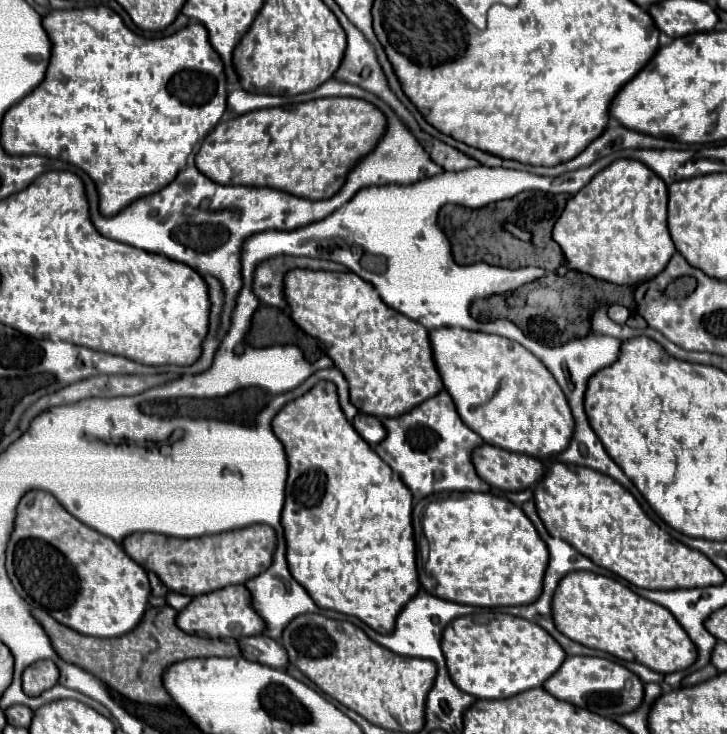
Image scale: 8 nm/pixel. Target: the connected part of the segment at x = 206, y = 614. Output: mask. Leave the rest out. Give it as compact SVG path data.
M227 585L223 589L197 595L191 599L191 603L179 611L177 615L177 627L185 633L199 635L199 637L215 637L215 639L239 639L257 635L265 629L265 623L261 617L251 609L251 595L245 589L245 585Z

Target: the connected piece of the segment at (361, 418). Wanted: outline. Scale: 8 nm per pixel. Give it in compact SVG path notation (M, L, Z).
M357 413L355 419L351 421L351 425L355 427L355 431L359 435L363 435L363 441L367 441L371 447L375 447L377 443L383 441L383 435L387 431L383 431L383 425L377 417L373 415L363 415L363 413Z

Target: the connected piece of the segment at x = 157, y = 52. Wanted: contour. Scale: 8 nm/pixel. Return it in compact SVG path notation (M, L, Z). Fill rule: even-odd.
M97 5L97 7L85 7L85 9L51 11L49 15L43 17L43 27L51 41L51 59L49 59L45 79L39 83L39 87L35 87L27 97L23 97L17 105L13 105L5 113L3 125L1 125L1 147L11 155L43 155L43 157L59 157L59 159L67 157L69 163L81 167L95 181L97 193L99 193L99 207L101 207L99 211L103 215L115 215L123 207L127 207L127 203L133 203L135 199L149 195L149 191L157 191L159 187L165 187L171 179L175 179L177 171L185 167L187 157L193 151L193 145L219 123L221 115L227 109L223 63L215 53L215 49L211 47L207 39L207 29L201 23L189 23L181 31L163 39L145 39L135 35L131 29L127 29L121 17L113 9L105 5Z

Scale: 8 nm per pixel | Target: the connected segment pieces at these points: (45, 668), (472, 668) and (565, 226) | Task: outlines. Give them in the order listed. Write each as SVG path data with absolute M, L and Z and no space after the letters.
M37 661L23 671L23 691L29 697L41 695L59 681L59 669L53 661Z
M481 611L453 619L441 635L441 651L451 681L477 699L501 699L541 687L565 661L559 645L543 627L499 611Z
M617 159L599 171L579 193L567 201L567 207L553 227L553 239L561 247L567 261L557 269L558 275L576 271L587 273L595 279L611 281L615 285L637 286L659 275L659 271L663 271L667 265L667 259L671 259L675 253L675 245L667 229L667 185L643 163L633 159Z

